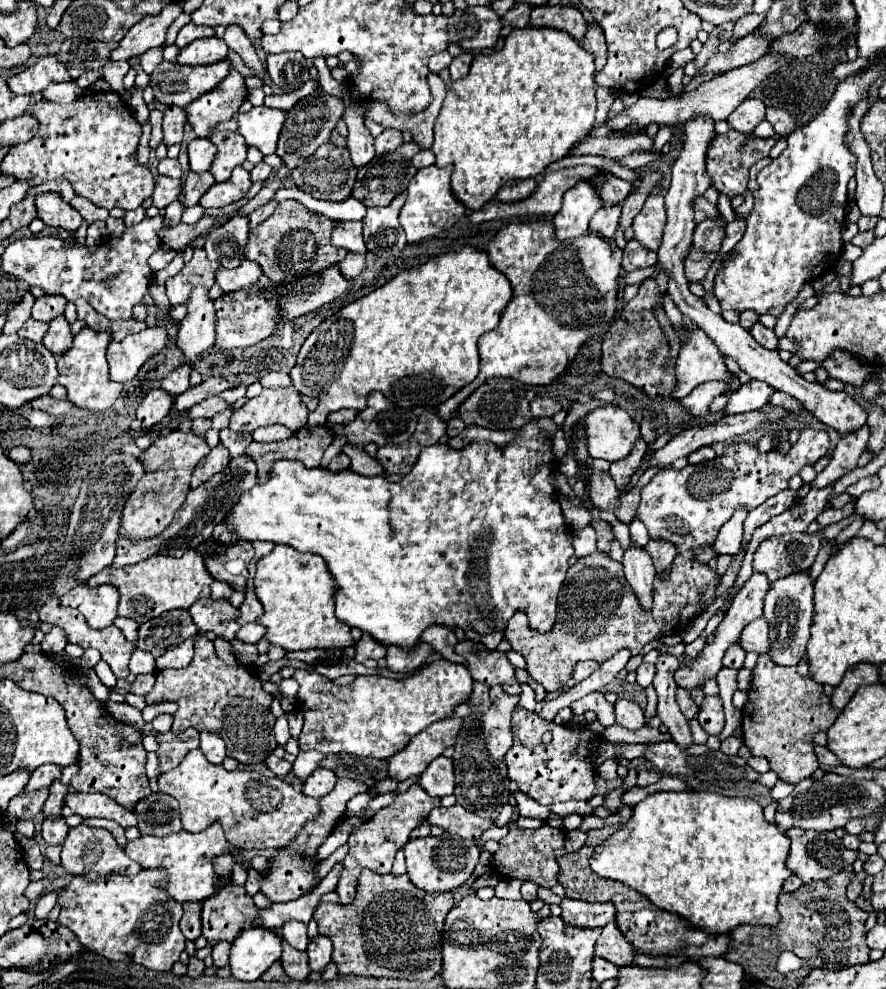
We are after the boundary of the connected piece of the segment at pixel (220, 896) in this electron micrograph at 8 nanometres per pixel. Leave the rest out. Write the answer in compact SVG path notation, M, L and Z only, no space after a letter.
M230 884L216 890L202 906L202 934L214 946L220 940L232 942L238 930L256 926L258 908L252 898L246 896L242 886Z

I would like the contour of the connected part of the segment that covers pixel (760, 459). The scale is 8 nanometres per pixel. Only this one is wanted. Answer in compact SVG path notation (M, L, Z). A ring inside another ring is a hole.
M802 430L788 454L760 454L750 444L730 444L724 454L702 464L688 464L684 470L662 468L644 488L638 506L638 518L648 528L650 538L670 540L678 550L690 546L714 544L714 538L724 522L730 520L734 508L744 504L748 510L760 506L776 492L788 488L788 480L800 472L804 464L814 464L826 456L830 438L822 430Z

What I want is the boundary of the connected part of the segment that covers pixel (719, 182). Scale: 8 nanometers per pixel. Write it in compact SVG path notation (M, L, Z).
M730 130L726 134L718 134L706 152L706 174L712 182L712 186L728 196L734 198L738 194L746 192L746 184L748 184L748 170L752 164L756 164L758 160L766 158L770 154L770 150L774 148L776 138L758 138L754 134L742 134L736 130Z

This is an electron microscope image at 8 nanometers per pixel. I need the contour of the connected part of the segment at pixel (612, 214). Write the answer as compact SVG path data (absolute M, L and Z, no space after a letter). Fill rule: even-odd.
M620 204L604 206L602 210L598 210L598 214L594 214L594 218L590 222L590 230L600 232L604 238L612 238L618 228L618 222L620 222L620 212L622 212Z

